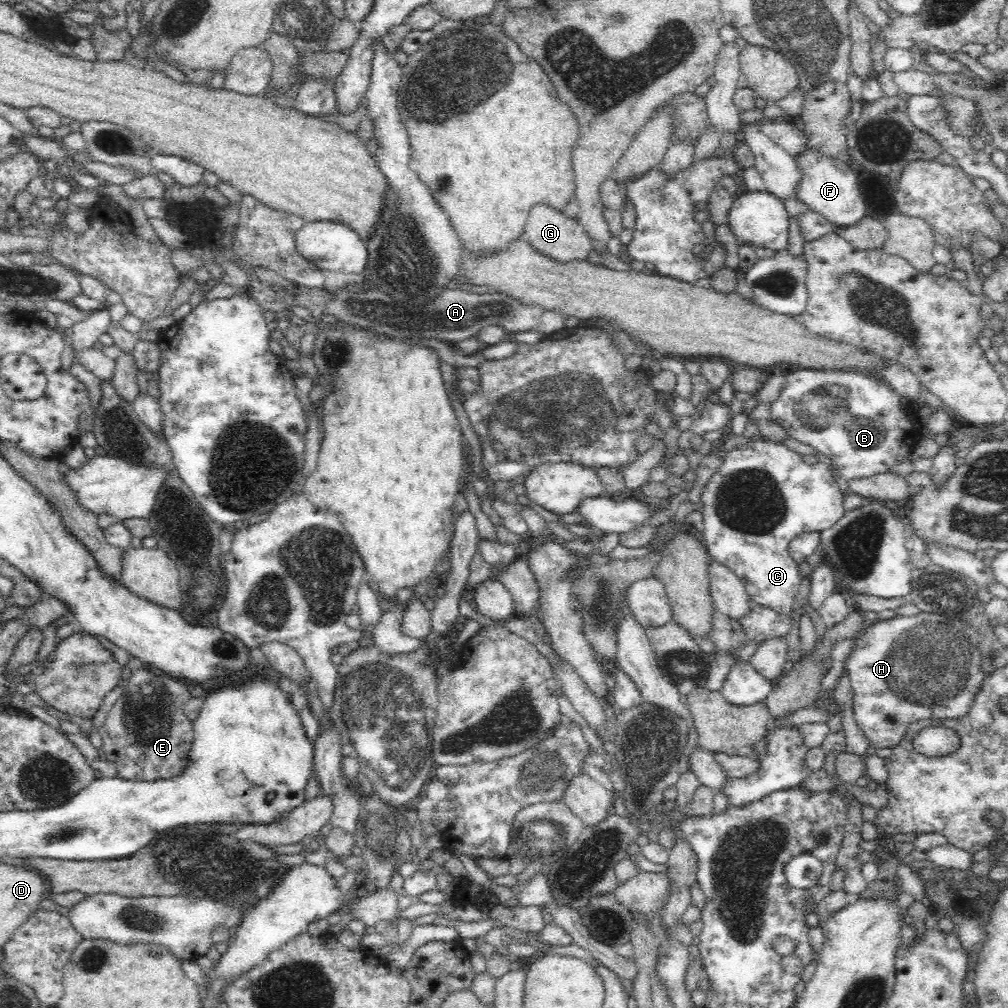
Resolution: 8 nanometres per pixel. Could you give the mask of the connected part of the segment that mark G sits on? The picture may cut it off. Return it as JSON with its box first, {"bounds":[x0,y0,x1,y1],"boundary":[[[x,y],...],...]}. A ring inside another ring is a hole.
{"bounds":[523,205,592,264],"boundary":[[[547,205],[534,206],[528,216],[528,224],[526,224],[523,237],[528,240],[530,248],[536,250],[536,253],[558,264],[587,262],[592,252],[591,239],[577,220],[570,219],[563,212],[554,211]]]}

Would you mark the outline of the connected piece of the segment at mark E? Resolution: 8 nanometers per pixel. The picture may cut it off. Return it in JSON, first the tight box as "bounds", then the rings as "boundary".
{"bounds":[96,668,193,781],"boundary":[[[153,668],[132,671],[130,678],[122,687],[120,698],[114,705],[101,726],[96,731],[102,737],[104,746],[101,755],[104,760],[113,762],[120,777],[131,781],[157,781],[176,778],[190,765],[190,752],[193,746],[193,722],[184,714],[183,707],[191,698],[185,681],[173,678],[166,673],[157,672]]]}

